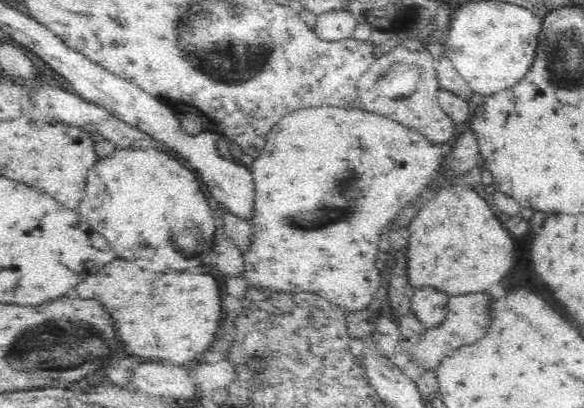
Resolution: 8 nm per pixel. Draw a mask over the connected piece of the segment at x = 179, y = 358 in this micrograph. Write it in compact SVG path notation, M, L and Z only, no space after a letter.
M115 258L113 262L109 262L105 268L101 268L101 272L93 274L93 276L88 276L81 282L77 284L74 289L74 295L81 298L87 298L91 300L101 300L101 304L105 304L105 308L111 312L113 320L115 320L115 330L117 330L117 336L129 346L131 352L135 352L137 357L145 358L145 360L163 360L164 362L173 363L175 366L185 368L183 364L187 364L187 368L191 367L197 358L197 362L207 356L211 356L217 352L211 352L211 354L203 354L209 344L213 342L215 338L215 332L219 328L219 320L221 320L221 288L219 288L219 282L211 276L211 274L187 274L187 272L149 272L149 270L141 270L141 268L135 268L129 260L121 260L121 258Z

